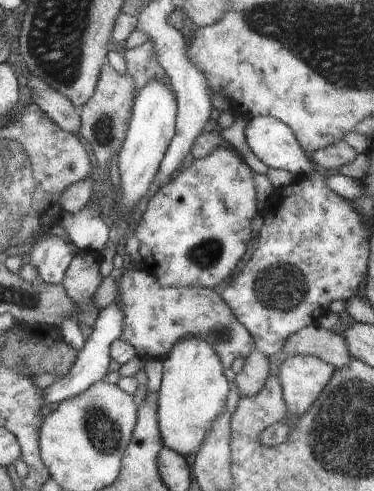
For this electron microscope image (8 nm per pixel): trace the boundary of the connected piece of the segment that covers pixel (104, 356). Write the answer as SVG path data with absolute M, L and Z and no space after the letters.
M119 300L109 304L106 308L100 310L95 318L92 333L85 340L84 346L79 350L77 359L74 361L70 372L60 377L53 384L45 387L44 390L44 406L54 404L54 402L62 402L72 398L81 392L84 392L91 384L102 381L110 372L114 365L110 358L109 348L111 342L120 339L120 333L123 329L123 314L119 306Z

